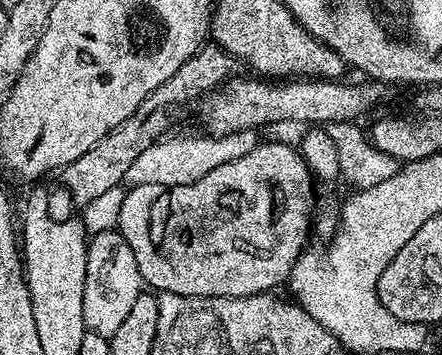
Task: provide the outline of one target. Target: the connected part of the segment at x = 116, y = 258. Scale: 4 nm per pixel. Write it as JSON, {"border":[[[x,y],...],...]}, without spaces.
{"border":[[[116,229],[101,231],[88,240],[87,273],[83,285],[83,321],[86,331],[94,331],[103,336],[110,336],[123,325],[127,312],[131,309],[135,297],[143,294],[143,280],[139,265],[135,265],[135,253],[121,232]]]}

